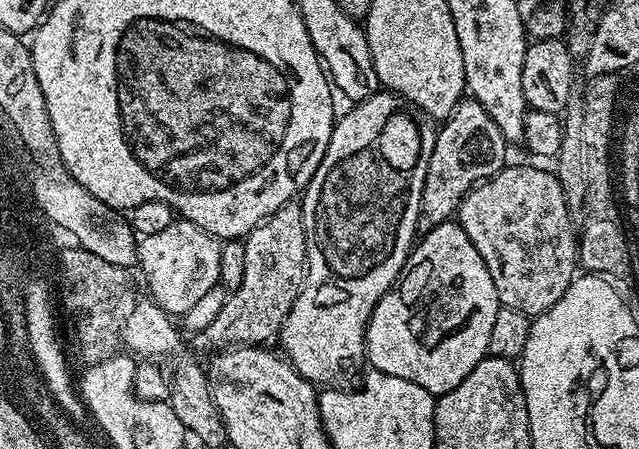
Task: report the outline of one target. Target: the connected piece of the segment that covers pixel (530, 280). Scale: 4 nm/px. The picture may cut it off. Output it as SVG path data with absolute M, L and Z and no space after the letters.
M506 165L496 174L495 177L481 183L480 186L474 186L465 199L457 205L457 213L455 220L463 228L463 232L467 232L467 236L471 236L471 244L475 244L475 248L479 248L479 256L483 256L483 264L487 264L487 272L491 272L491 280L495 280L495 292L499 292L499 300L502 306L507 308L515 308L519 312L530 316L536 316L544 312L547 308L551 308L551 304L555 304L555 300L559 300L559 296L563 296L563 292L567 292L567 288L579 270L579 238L575 233L575 222L571 219L571 211L568 208L567 200L564 199L563 188L557 179L556 173L540 170L537 166L512 166Z

